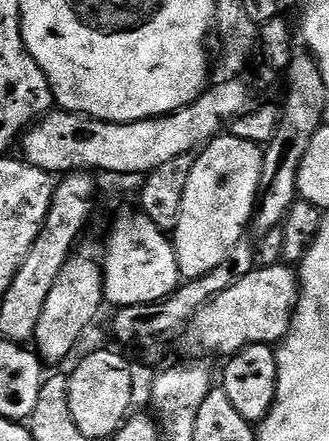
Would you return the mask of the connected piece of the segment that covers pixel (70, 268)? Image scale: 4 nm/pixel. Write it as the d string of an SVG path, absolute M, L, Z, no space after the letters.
M73 256L62 268L50 296L46 296L46 308L38 316L38 328L34 339L34 350L45 363L60 362L72 354L72 349L80 342L80 337L88 330L88 325L96 318L100 305L105 305L104 272L99 261L92 258Z

